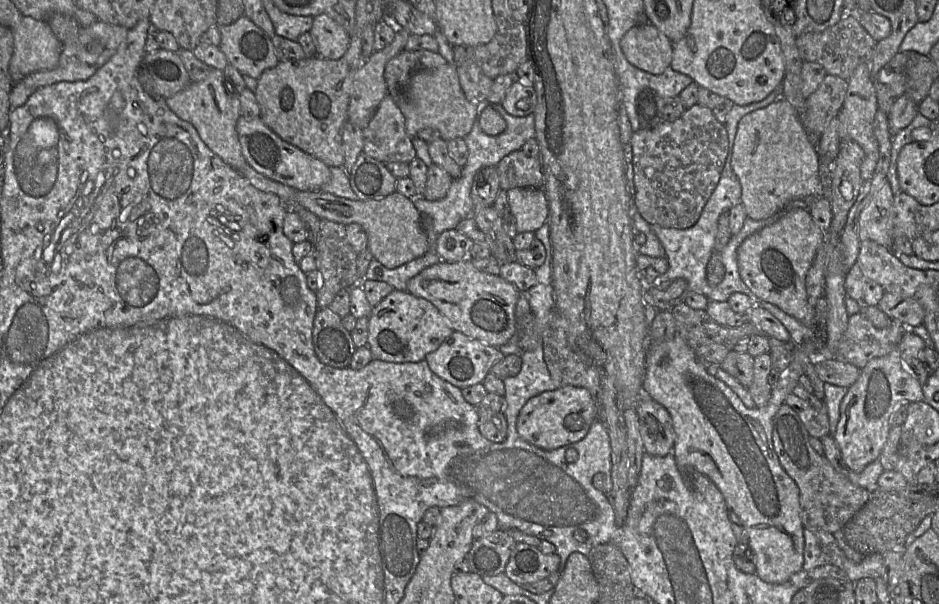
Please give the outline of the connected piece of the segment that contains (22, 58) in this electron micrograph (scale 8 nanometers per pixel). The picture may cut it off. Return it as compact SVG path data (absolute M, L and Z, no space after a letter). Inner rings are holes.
M22 17L12 30L14 52L9 63L9 74L13 82L32 73L57 67L63 44L47 22Z

